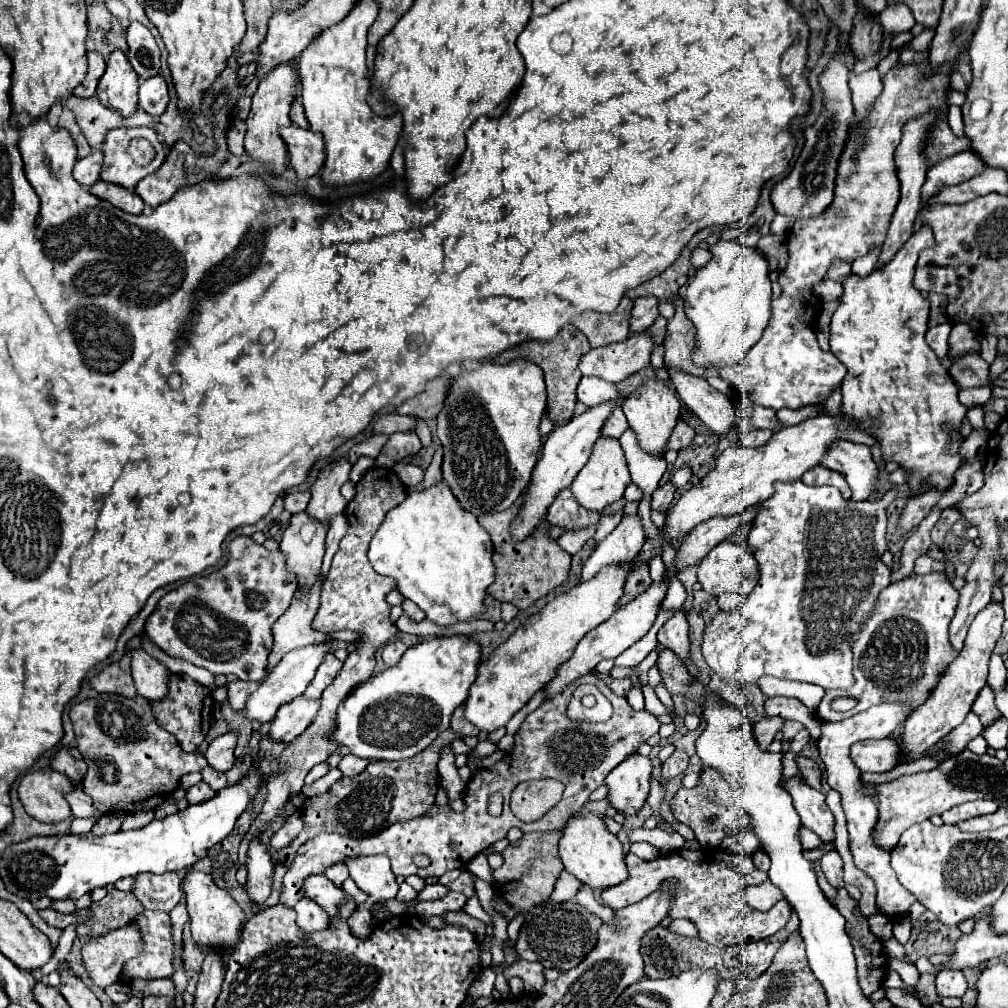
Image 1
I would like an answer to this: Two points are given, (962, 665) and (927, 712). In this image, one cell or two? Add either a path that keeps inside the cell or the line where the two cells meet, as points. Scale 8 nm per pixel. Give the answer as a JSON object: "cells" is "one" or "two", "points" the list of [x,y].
{"cells":"one","points":[[945,693]]}

